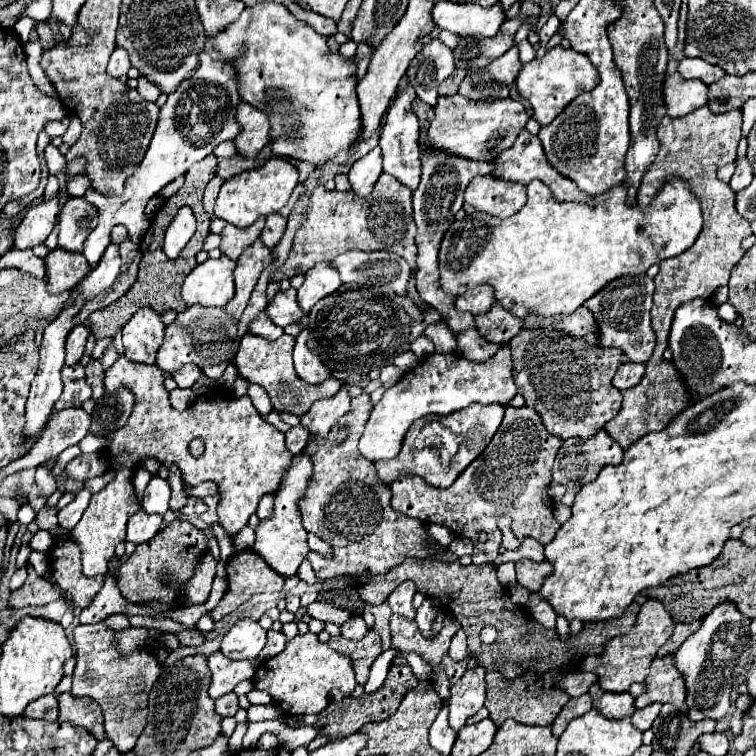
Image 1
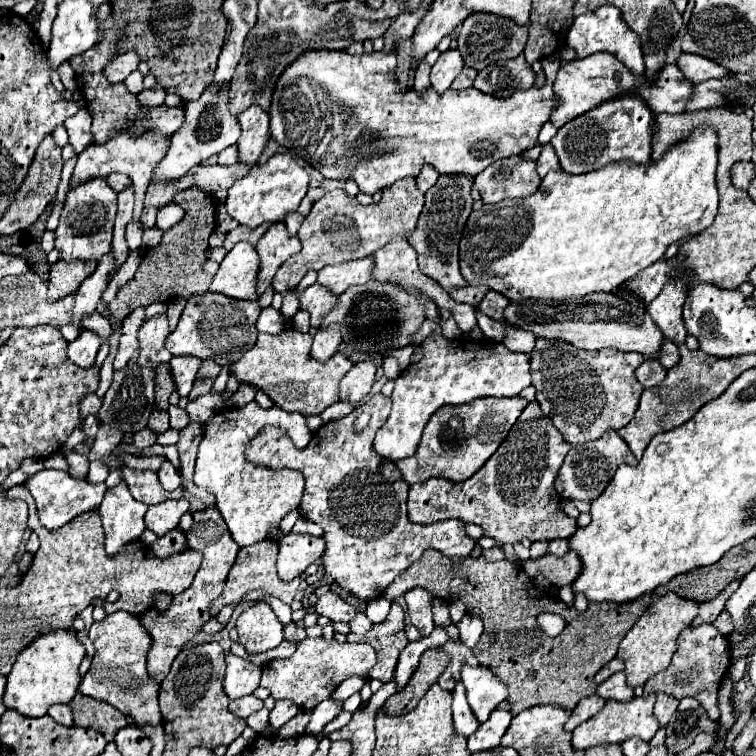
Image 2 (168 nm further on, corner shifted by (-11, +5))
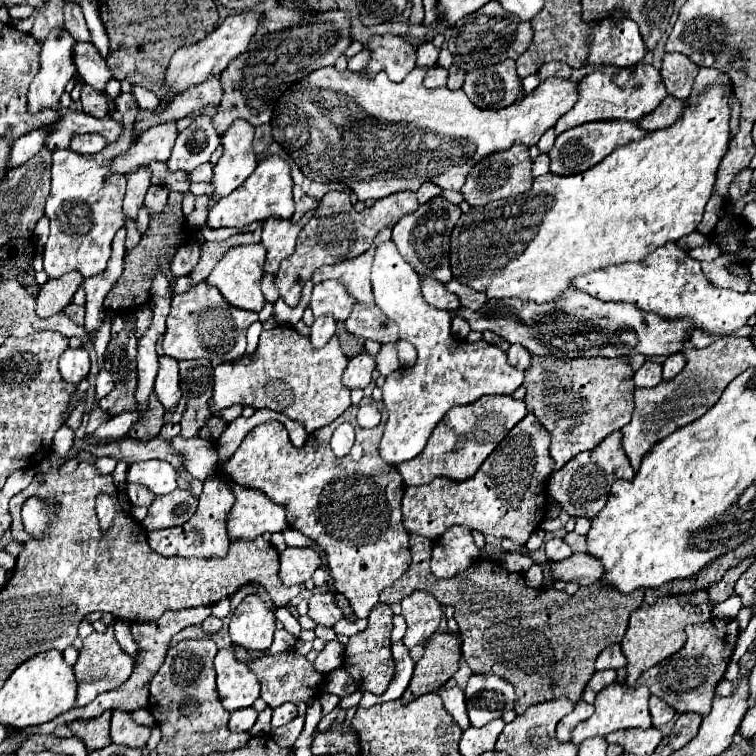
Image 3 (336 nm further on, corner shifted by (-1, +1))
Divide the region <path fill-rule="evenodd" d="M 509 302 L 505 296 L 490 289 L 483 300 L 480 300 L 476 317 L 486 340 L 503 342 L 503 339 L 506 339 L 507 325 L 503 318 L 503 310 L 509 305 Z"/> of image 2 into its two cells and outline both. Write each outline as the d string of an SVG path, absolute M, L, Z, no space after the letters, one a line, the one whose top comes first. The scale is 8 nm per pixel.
M488 289L483 300L480 300L477 311L489 316L489 318L494 318L494 320L506 324L506 320L503 318L503 310L509 305L509 302L509 299L499 294L499 292Z
M477 311L476 317L486 340L503 342L503 339L506 339L506 324L498 322L494 318L489 318L489 316L482 314L480 311Z

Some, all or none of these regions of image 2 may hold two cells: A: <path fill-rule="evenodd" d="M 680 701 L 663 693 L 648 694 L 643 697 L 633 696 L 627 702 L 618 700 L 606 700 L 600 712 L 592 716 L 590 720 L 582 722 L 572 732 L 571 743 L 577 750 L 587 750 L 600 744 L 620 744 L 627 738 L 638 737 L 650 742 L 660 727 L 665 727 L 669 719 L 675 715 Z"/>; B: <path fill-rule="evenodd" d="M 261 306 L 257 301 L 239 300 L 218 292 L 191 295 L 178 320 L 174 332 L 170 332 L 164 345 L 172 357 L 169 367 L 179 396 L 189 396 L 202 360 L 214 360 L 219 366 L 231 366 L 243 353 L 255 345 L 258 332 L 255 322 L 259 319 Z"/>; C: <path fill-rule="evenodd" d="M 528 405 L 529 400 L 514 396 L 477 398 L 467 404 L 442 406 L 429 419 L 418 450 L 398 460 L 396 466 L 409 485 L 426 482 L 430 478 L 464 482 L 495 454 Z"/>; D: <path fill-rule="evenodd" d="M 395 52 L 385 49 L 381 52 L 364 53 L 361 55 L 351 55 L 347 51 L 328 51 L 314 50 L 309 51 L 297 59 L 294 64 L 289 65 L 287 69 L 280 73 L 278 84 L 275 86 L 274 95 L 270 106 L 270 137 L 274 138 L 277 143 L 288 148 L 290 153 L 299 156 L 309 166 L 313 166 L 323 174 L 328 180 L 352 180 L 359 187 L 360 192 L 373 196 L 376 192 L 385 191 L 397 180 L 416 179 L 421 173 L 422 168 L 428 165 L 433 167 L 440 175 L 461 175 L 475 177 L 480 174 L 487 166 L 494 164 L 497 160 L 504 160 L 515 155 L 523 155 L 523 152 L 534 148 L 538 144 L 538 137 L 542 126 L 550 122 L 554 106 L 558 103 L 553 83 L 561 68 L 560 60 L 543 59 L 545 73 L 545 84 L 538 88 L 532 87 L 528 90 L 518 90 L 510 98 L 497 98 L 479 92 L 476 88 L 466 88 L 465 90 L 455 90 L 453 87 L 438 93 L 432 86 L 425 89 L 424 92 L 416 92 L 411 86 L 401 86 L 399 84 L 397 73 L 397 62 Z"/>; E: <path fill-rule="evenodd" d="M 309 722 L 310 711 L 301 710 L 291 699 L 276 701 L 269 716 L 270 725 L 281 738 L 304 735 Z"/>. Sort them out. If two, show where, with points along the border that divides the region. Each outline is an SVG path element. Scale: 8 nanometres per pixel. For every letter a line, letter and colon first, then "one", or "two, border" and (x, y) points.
A: two, border (656, 693), (653, 713), (660, 726)
B: two, border (172, 356), (189, 354), (201, 360)
C: one
D: one
E: two, border (300, 709), (296, 715), (277, 730)

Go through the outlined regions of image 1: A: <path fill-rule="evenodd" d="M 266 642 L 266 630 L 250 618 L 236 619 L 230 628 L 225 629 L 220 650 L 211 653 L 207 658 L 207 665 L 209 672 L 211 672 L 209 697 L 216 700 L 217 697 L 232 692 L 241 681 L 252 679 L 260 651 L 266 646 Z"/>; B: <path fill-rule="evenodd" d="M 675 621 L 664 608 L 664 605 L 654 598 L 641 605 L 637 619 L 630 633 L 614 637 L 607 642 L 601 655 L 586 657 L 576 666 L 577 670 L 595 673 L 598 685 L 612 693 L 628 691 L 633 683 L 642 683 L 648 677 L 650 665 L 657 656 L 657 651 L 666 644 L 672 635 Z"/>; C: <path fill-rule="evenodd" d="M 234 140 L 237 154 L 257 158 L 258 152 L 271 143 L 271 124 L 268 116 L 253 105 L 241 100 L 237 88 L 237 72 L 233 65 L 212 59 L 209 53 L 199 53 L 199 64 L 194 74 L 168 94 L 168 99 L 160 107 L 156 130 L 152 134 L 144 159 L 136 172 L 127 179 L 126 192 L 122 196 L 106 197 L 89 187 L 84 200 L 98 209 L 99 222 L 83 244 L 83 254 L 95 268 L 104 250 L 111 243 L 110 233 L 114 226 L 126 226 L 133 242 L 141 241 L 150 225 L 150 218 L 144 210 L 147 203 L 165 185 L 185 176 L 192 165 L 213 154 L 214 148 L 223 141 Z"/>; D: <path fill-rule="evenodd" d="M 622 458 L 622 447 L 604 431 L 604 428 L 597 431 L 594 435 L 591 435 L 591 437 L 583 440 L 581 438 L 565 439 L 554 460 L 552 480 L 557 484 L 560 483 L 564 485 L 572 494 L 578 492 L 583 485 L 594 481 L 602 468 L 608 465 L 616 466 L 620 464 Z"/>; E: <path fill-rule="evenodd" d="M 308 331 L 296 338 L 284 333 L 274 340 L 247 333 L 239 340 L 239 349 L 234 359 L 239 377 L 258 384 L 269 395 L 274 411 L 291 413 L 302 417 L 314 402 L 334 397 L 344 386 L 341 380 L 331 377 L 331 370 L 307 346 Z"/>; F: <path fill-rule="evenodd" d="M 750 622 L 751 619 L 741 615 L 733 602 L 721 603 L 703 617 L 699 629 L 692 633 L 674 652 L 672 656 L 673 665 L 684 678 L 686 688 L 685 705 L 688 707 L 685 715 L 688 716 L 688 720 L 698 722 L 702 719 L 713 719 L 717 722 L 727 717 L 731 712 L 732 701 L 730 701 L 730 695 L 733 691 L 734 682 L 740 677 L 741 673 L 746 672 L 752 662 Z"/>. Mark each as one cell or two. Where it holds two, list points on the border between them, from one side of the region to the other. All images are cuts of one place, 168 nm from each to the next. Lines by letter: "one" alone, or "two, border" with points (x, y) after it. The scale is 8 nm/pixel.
A: two, border (219, 651), (232, 659), (254, 659), (256, 661)
B: one
C: two, border (241, 100), (235, 110), (235, 118), (240, 128), (234, 139)
D: one
E: two, border (295, 338), (292, 350), (292, 363), (296, 374), (310, 384), (318, 384), (331, 377)
F: one

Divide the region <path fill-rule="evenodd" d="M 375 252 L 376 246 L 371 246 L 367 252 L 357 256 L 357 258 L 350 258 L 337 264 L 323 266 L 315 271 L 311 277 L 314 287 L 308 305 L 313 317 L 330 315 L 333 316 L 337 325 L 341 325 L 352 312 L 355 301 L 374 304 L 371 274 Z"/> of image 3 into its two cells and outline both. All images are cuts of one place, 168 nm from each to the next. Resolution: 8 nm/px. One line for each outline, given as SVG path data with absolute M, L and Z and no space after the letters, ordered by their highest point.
M371 246L367 252L357 256L357 258L323 266L315 271L311 281L313 283L326 282L326 280L342 282L347 293L354 296L356 301L374 304L371 274L375 252L376 246Z
M326 280L326 282L314 283L308 305L313 317L333 316L337 325L341 325L352 312L355 297L347 293L342 282Z

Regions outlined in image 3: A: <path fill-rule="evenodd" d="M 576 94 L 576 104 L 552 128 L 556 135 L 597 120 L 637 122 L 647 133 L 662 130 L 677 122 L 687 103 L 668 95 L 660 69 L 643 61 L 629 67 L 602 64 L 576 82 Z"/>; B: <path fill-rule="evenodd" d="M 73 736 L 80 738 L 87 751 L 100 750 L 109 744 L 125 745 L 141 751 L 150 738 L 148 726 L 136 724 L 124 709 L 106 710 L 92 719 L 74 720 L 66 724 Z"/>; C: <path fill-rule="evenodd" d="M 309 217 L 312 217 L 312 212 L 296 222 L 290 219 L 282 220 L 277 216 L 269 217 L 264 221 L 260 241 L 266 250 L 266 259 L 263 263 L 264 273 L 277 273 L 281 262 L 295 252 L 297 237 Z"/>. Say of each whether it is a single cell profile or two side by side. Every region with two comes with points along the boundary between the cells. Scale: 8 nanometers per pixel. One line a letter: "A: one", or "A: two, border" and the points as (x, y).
A: two, border (668, 95), (651, 113), (648, 113), (637, 122)
B: two, border (112, 711), (109, 722), (109, 736), (112, 743)
C: one

